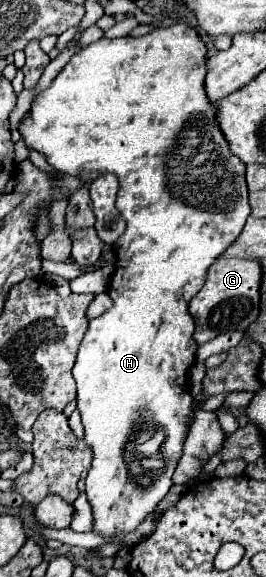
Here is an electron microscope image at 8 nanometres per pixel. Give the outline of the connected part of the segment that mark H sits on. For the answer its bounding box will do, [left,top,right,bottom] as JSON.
[20,24,250,538]

